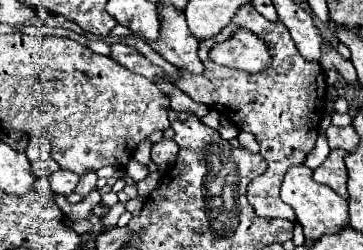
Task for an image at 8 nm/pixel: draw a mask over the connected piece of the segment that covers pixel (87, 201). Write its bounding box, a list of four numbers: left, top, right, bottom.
[55,188,101,222]

